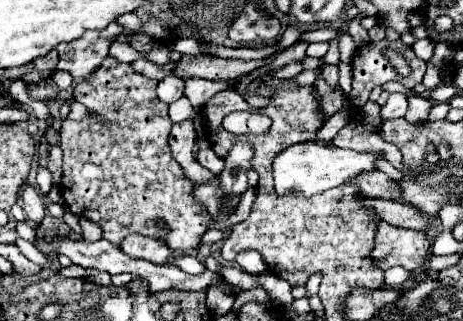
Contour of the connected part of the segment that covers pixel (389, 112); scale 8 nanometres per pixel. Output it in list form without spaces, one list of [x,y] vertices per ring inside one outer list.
[[[392,93],[386,101],[386,105],[382,107],[382,119],[400,119],[406,115],[406,95],[402,93]]]

